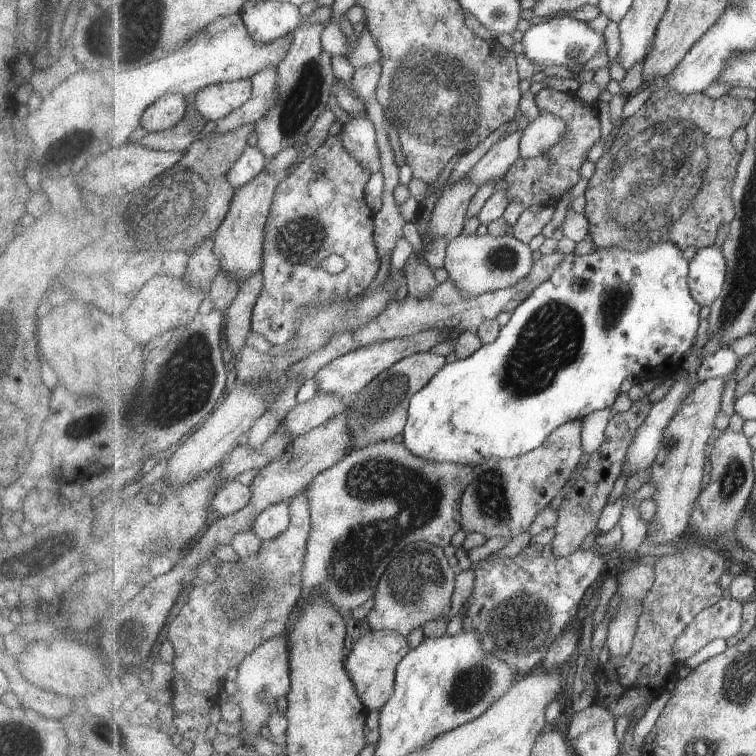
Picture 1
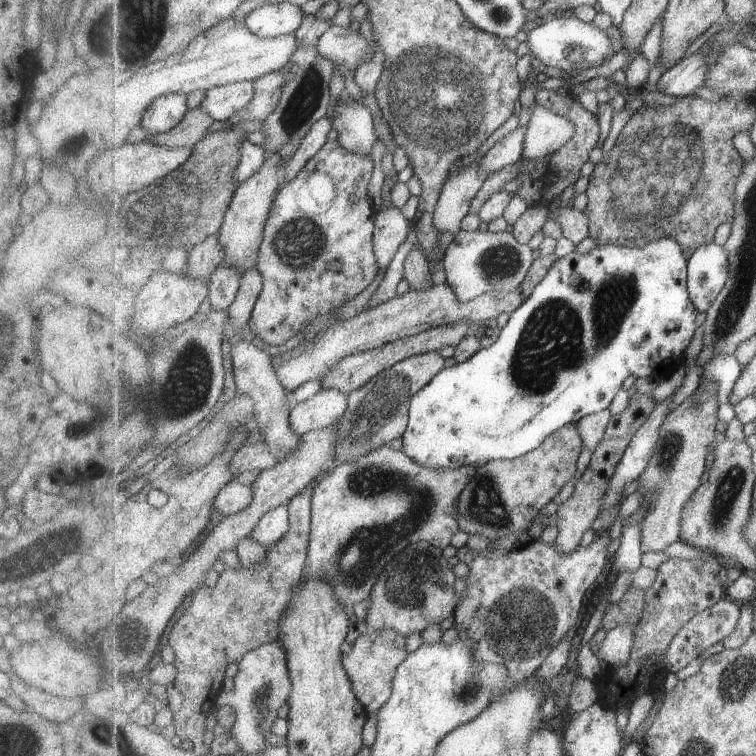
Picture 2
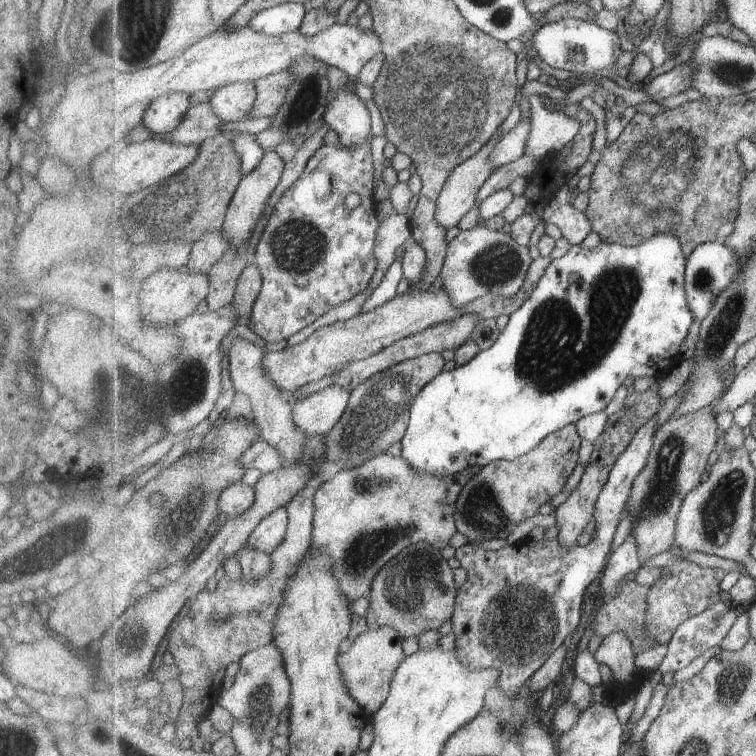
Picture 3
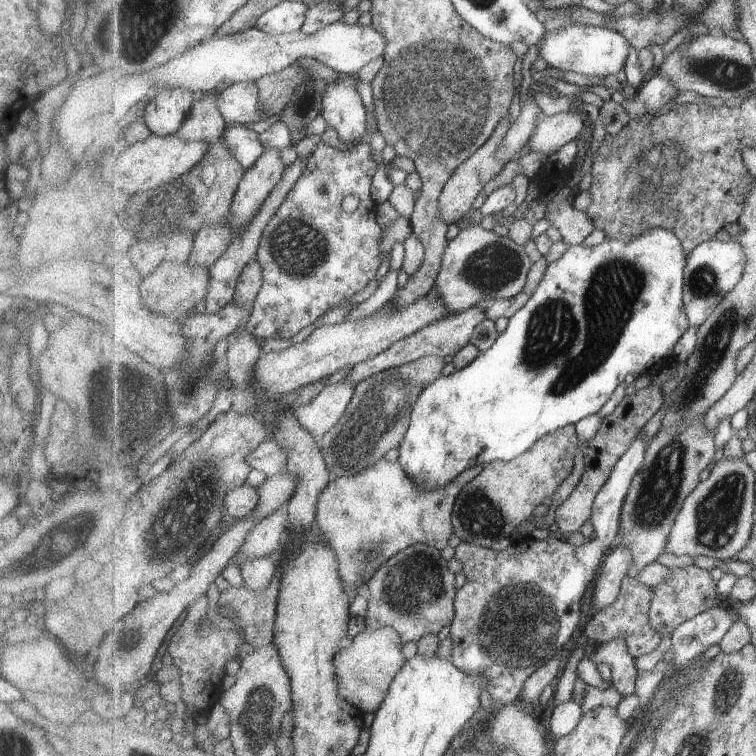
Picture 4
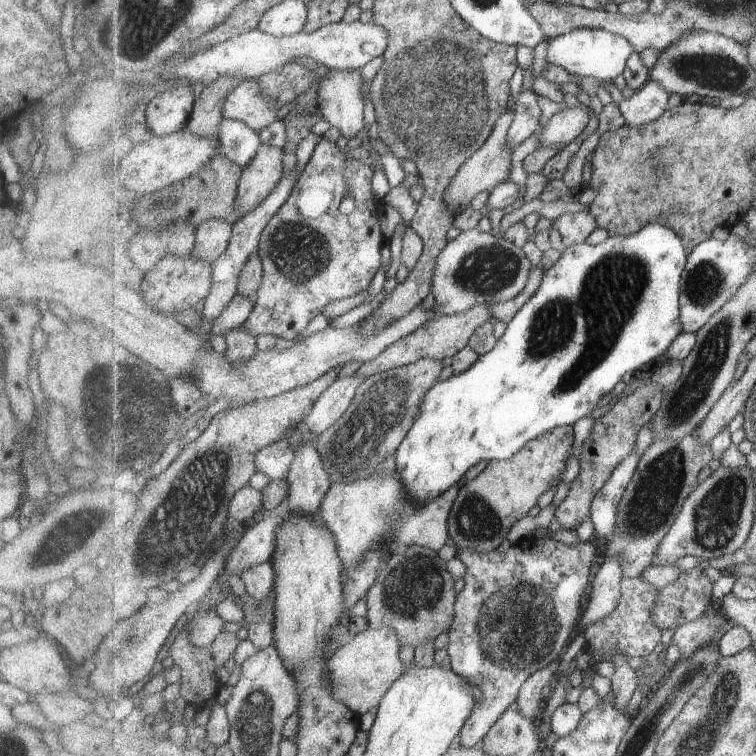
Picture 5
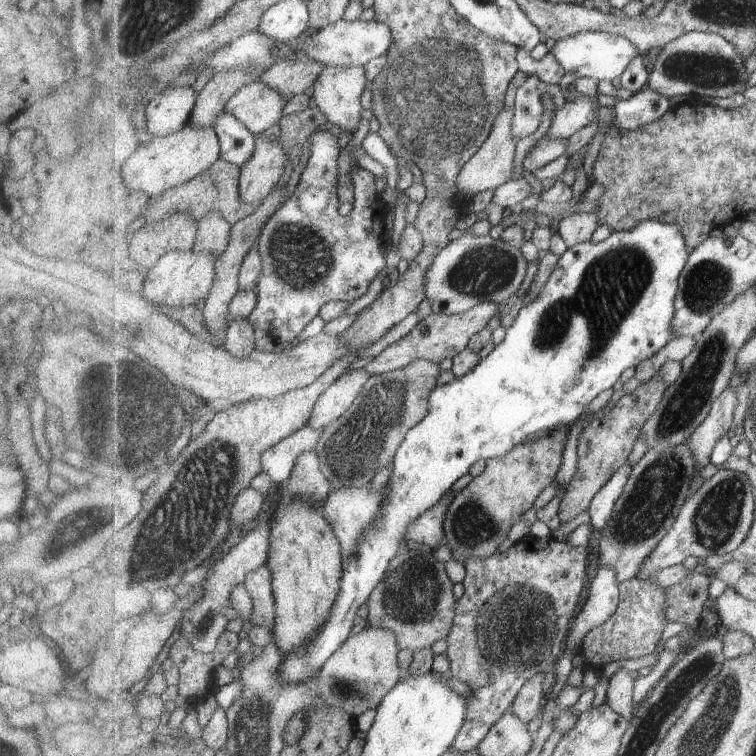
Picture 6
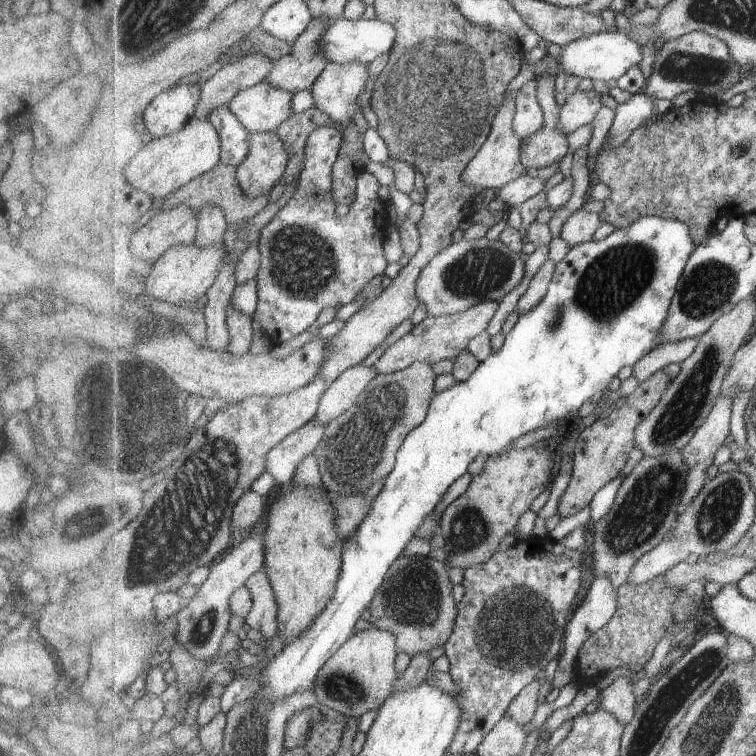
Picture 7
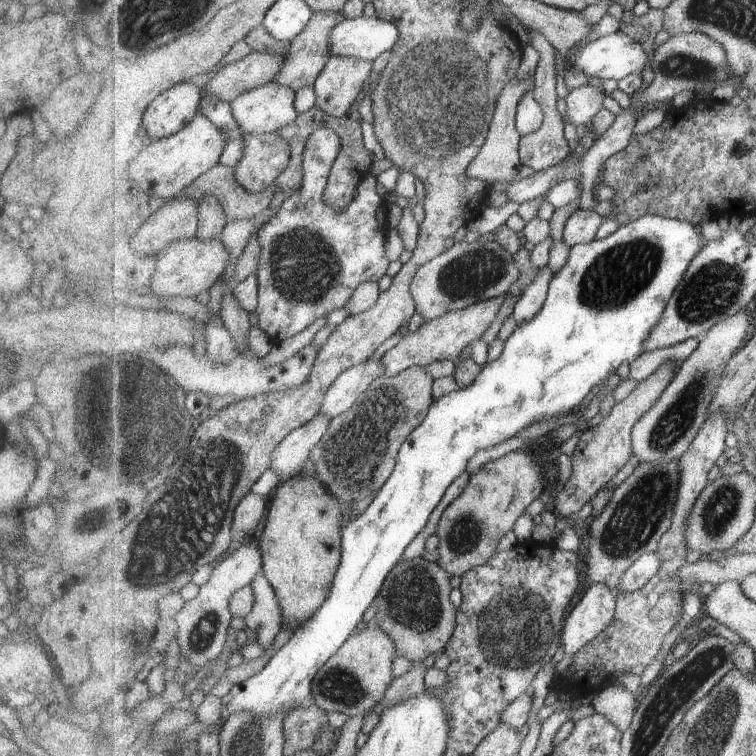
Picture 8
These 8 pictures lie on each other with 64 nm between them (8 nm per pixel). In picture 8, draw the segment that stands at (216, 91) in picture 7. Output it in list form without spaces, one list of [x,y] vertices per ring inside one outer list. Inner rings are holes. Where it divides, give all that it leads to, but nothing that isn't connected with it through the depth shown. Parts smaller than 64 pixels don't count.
[[[251,51],[246,57],[217,69],[204,88],[215,100],[233,102],[255,88],[273,83],[285,64],[285,55]]]

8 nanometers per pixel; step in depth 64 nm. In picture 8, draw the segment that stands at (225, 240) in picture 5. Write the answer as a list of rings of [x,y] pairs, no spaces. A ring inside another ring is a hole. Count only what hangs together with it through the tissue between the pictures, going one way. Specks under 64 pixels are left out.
[[[207,196],[198,204],[199,227],[197,240],[221,240],[228,224],[223,206],[215,196]]]

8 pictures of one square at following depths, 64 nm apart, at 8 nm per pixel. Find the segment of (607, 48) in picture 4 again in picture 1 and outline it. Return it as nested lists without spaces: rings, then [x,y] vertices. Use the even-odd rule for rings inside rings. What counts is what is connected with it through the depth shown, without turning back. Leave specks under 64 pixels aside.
[[[568,14],[563,18],[555,16],[547,22],[535,23],[524,32],[522,38],[523,54],[531,63],[537,66],[565,66],[568,70],[587,64],[603,48],[605,47],[605,38],[603,34],[595,32],[587,22],[581,22],[577,18],[573,18],[572,14]]]

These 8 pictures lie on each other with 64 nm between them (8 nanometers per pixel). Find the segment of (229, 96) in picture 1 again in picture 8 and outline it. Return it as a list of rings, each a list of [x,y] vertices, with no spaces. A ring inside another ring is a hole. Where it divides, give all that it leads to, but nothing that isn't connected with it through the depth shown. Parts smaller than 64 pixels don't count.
[[[270,83],[245,92],[230,104],[243,132],[267,135],[298,119],[295,100],[296,91],[293,88]]]

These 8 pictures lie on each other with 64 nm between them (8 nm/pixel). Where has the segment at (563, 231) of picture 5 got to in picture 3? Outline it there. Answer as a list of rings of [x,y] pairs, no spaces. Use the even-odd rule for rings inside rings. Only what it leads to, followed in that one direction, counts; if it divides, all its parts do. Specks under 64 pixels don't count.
[[[562,191],[554,200],[547,202],[542,218],[544,223],[555,224],[562,231],[563,237],[577,246],[593,233],[593,226],[585,212],[577,210],[569,202],[569,197],[566,191]]]

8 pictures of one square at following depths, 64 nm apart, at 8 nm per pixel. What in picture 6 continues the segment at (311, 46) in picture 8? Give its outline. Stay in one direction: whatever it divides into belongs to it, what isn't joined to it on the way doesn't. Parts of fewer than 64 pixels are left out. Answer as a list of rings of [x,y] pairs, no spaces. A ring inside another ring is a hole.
[[[292,56],[265,71],[260,81],[291,100],[295,96],[309,93],[325,70],[323,62],[306,56]]]

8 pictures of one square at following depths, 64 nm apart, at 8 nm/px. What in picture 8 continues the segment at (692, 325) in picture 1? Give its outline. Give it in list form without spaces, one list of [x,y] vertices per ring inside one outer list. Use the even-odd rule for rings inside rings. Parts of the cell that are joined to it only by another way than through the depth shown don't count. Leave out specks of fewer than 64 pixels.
[[[646,215],[630,224],[623,225],[608,238],[596,239],[588,244],[579,244],[573,247],[570,251],[569,261],[555,274],[553,280],[551,280],[547,300],[545,300],[541,312],[539,312],[533,320],[523,322],[523,324],[517,326],[515,333],[505,342],[503,353],[499,356],[499,359],[489,360],[487,364],[482,367],[481,374],[477,376],[477,380],[475,380],[469,388],[459,387],[459,390],[452,391],[435,400],[433,406],[431,406],[430,412],[427,414],[426,420],[423,420],[423,423],[414,432],[411,432],[411,435],[407,438],[406,443],[403,444],[399,452],[397,467],[393,474],[391,474],[390,480],[387,480],[387,483],[383,484],[381,491],[366,508],[366,511],[359,515],[357,520],[353,520],[351,524],[347,523],[343,528],[342,563],[340,564],[327,602],[323,604],[323,607],[313,618],[309,619],[299,630],[294,632],[294,636],[289,640],[289,643],[285,644],[285,646],[270,659],[261,672],[248,678],[246,682],[241,682],[241,684],[233,686],[233,690],[222,699],[222,718],[225,718],[225,721],[227,721],[233,714],[242,711],[253,712],[257,717],[275,716],[277,712],[291,710],[291,708],[295,706],[310,708],[316,705],[312,690],[319,670],[321,670],[321,668],[323,668],[347,643],[347,640],[350,640],[351,636],[357,632],[357,624],[363,622],[363,614],[365,614],[367,608],[378,599],[379,592],[382,592],[383,584],[386,584],[387,576],[390,576],[395,566],[401,562],[403,552],[407,550],[407,546],[409,546],[409,544],[415,540],[415,536],[425,528],[425,524],[427,524],[431,512],[437,508],[437,504],[439,504],[441,498],[445,496],[447,488],[449,488],[463,472],[468,471],[468,465],[470,461],[474,459],[475,454],[483,450],[491,450],[493,446],[498,446],[501,442],[515,437],[516,434],[521,434],[521,430],[534,423],[541,422],[541,420],[549,420],[553,418],[553,416],[557,416],[558,418],[564,416],[567,419],[573,419],[580,404],[583,404],[583,400],[587,398],[587,394],[589,394],[595,386],[601,384],[603,380],[607,382],[609,376],[615,374],[617,368],[622,367],[623,363],[628,364],[629,374],[627,379],[631,380],[631,378],[629,378],[629,376],[631,376],[631,362],[639,360],[639,356],[646,352],[645,348],[647,348],[647,340],[651,338],[651,332],[655,330],[655,326],[659,324],[659,320],[663,320],[663,312],[666,312],[675,290],[679,287],[679,284],[682,283],[683,276],[686,276],[687,270],[691,267],[691,262],[693,262],[694,257],[699,255],[699,252],[703,250],[703,246],[706,246],[706,244],[707,242],[703,239],[703,236],[699,234],[699,229],[695,228],[693,224],[687,221],[669,219],[660,215]]]

